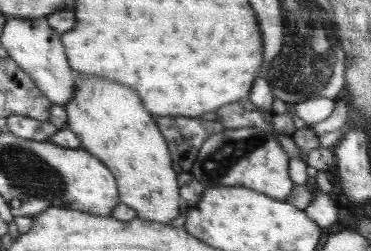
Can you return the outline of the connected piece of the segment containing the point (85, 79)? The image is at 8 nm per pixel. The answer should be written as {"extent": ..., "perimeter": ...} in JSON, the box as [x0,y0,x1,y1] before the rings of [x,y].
{"extent":[68,74,184,224],"perimeter":[[[80,74],[77,80],[75,97],[68,105],[71,130],[81,136],[84,141],[83,147],[100,157],[103,162],[112,168],[120,184],[122,203],[137,209],[140,218],[160,223],[171,224],[182,216],[184,208],[184,197],[179,185],[179,174],[173,167],[172,148],[169,147],[168,139],[155,119],[153,113],[145,109],[145,103],[137,89],[117,83],[103,76],[91,76],[91,74]]]}

